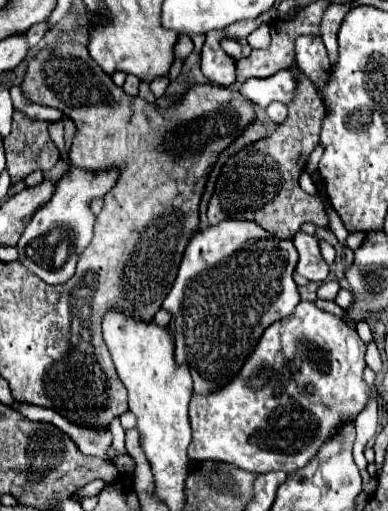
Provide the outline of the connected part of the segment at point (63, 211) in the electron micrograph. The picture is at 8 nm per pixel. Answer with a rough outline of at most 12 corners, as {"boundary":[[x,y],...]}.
{"boundary":[[62,120],[49,135],[66,159],[52,200],[32,216],[18,260],[56,286],[92,240],[94,198],[120,170],[72,166]]}

